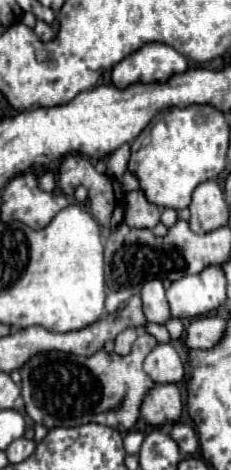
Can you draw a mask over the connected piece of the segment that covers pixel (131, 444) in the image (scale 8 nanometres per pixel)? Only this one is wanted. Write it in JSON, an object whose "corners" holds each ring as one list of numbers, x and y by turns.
{"corners":[[130,430,130,432,126,434,126,438,124,438,124,448,126,448,126,452,128,452,128,454,138,454,142,440,144,440,144,434,142,434,142,432]]}

